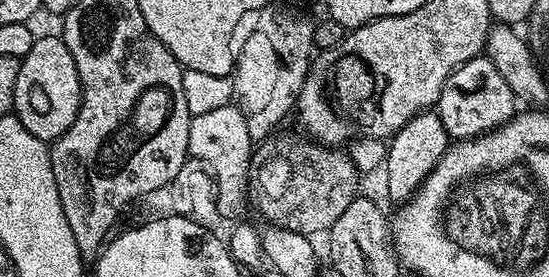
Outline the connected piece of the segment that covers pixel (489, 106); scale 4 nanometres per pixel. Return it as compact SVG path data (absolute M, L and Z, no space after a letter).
M482 54L463 62L443 82L443 90L435 105L437 117L443 122L443 130L454 141L472 140L484 132L492 132L507 123L515 115L515 97L511 86L503 82L503 74L495 70L488 56Z

